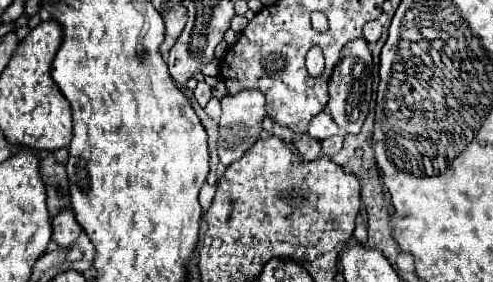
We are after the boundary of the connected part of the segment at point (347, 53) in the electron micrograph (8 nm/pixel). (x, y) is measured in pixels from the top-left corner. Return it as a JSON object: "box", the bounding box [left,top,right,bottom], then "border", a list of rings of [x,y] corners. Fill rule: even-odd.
{"box":[327,38,373,134],"border":[[[357,38],[351,44],[347,44],[341,52],[339,62],[333,68],[333,76],[329,80],[329,102],[327,110],[335,124],[345,134],[359,134],[361,126],[369,112],[371,102],[371,84],[373,84],[373,58],[367,40]]]}

